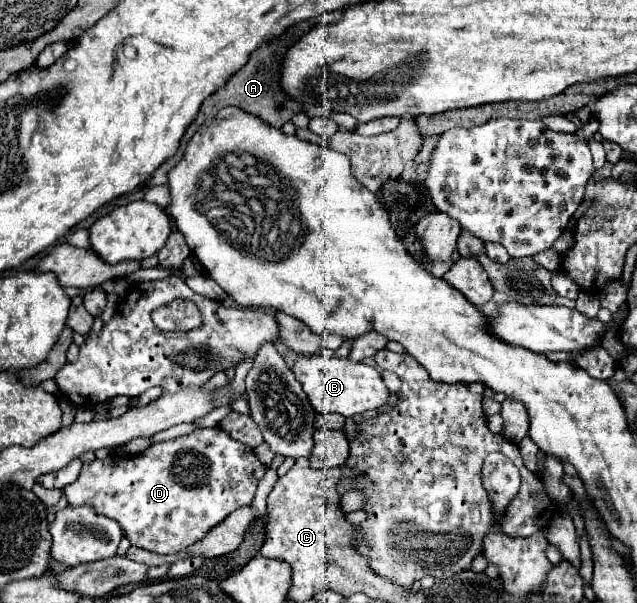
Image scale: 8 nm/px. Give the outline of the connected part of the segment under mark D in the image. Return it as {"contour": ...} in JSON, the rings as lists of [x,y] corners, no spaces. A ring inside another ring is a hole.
{"contour":[[[213,427],[213,429],[199,429],[199,431],[195,431],[195,433],[189,433],[189,435],[171,439],[171,441],[157,443],[157,445],[145,449],[141,455],[109,455],[109,457],[103,459],[103,461],[95,459],[95,461],[91,461],[89,465],[85,465],[85,467],[81,469],[77,481],[71,483],[71,485],[67,485],[67,487],[63,489],[63,493],[65,493],[67,501],[69,501],[69,505],[73,505],[73,507],[77,507],[77,505],[89,505],[89,507],[93,507],[99,515],[105,515],[105,517],[109,517],[109,519],[115,519],[115,521],[121,525],[121,529],[125,531],[125,535],[131,539],[131,545],[137,545],[137,547],[147,549],[147,551],[153,551],[153,553],[175,553],[175,551],[179,551],[179,549],[189,547],[189,543],[199,541],[211,527],[215,527],[217,523],[221,523],[227,515],[231,515],[231,513],[237,511],[239,507],[251,505],[251,501],[253,501],[253,497],[255,497],[255,491],[257,491],[257,483],[261,481],[261,477],[265,475],[265,471],[267,471],[267,467],[257,459],[257,455],[253,453],[251,447],[247,447],[247,445],[235,441],[235,439],[229,439],[227,433],[223,433],[219,427]]]}

